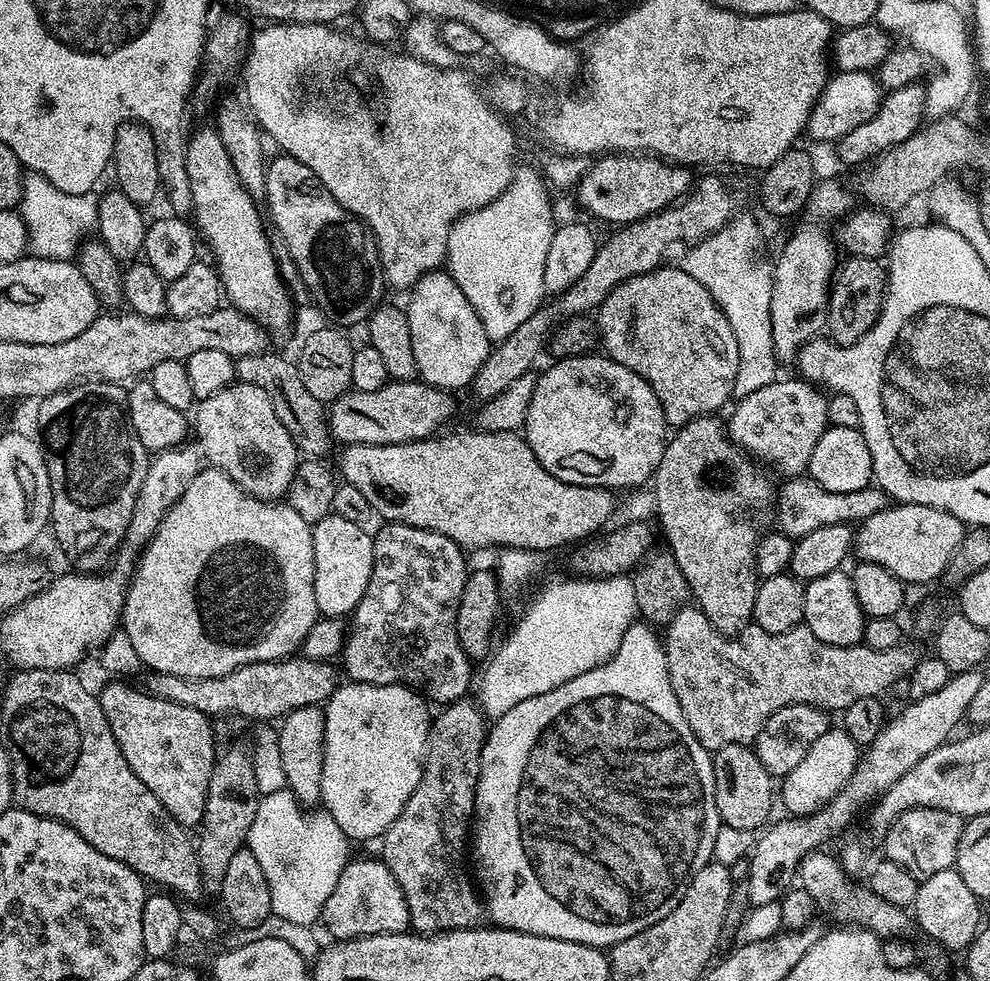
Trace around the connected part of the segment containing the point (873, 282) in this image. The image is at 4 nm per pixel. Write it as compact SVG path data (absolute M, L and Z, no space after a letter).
M849 255L843 261L828 293L827 335L833 344L841 346L858 342L876 325L884 305L886 268L879 259Z

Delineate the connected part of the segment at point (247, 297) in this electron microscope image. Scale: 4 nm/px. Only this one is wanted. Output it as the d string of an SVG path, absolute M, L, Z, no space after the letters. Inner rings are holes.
M215 127L198 129L187 137L186 143L186 174L190 174L194 224L199 235L203 239L205 236L212 247L211 259L220 273L225 297L231 307L252 316L273 333L286 331L292 324L293 297L280 277L278 256L272 253L272 244L264 229L265 217L262 212L260 217L257 201L238 180L234 162L230 162L230 154L226 154L226 146L222 146Z

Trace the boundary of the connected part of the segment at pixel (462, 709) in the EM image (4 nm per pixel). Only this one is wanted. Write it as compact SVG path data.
M471 699L455 700L443 709L440 717L433 719L428 734L428 758L420 785L410 794L410 802L402 814L382 837L384 864L398 878L412 919L411 927L420 934L449 932L455 928L474 928L481 923L480 915L486 912L481 893L470 871L470 829L476 811L476 787L480 778L480 759L484 741L488 739L489 721L479 703Z

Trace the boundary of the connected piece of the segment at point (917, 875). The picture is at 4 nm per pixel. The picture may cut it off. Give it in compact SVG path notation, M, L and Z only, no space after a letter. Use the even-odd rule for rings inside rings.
M914 809L902 814L889 832L882 838L884 844L883 855L887 859L898 862L916 880L930 878L930 874L938 874L940 870L953 867L958 854L958 842L962 838L965 821L952 813L942 809Z

